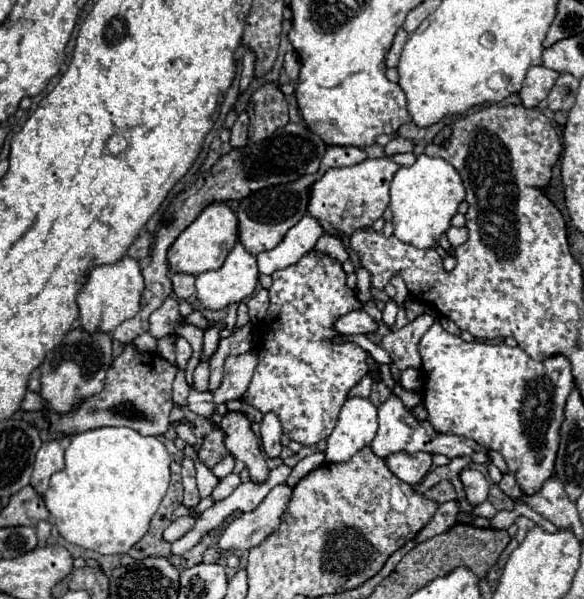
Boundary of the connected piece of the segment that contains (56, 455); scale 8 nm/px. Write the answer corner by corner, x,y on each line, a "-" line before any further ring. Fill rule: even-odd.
57,440
45,442
35,456
35,472
31,476
31,486
37,490
39,496
43,496
47,492
51,474
55,474
63,468
65,468
65,460
63,460
61,444

